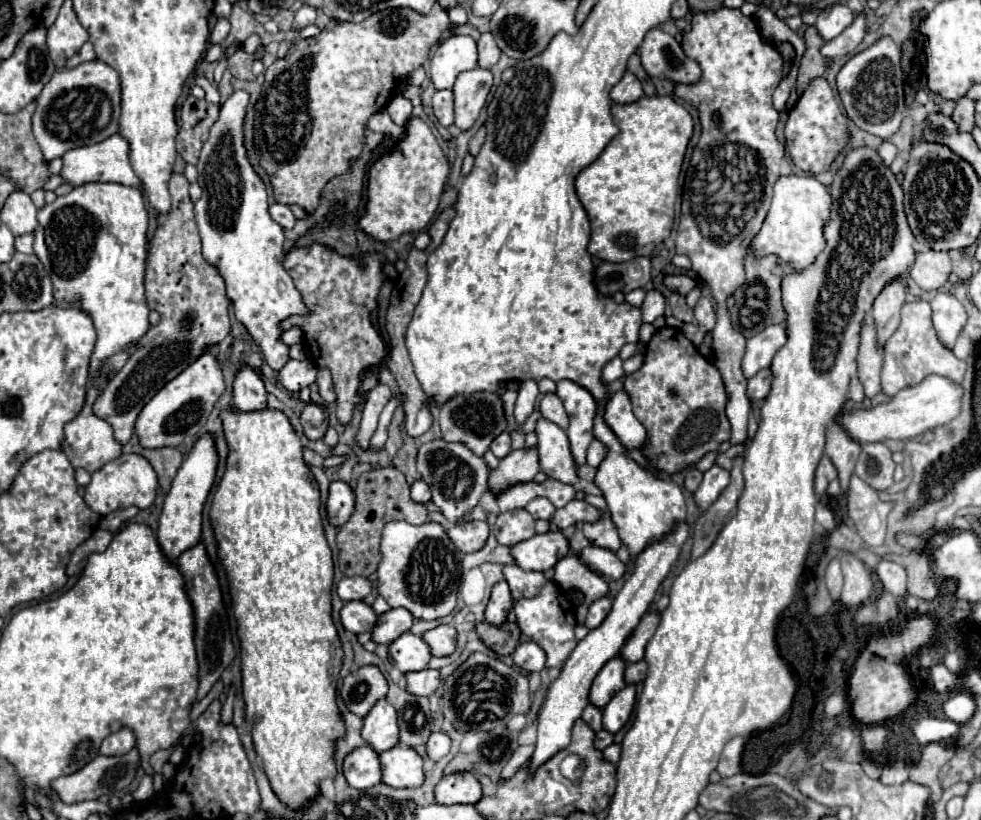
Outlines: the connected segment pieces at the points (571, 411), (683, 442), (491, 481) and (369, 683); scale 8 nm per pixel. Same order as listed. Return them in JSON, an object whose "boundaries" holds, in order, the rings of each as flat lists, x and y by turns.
{"boundaries":[[[562,379,558,383,556,395,562,399,566,413,570,417,570,425,566,433,570,439,570,451,572,451,574,463,576,467,580,467,586,463,586,449,594,439,592,425,594,425,598,405,588,389,568,379]],[[662,327,654,333,646,345,644,365,624,379,624,391,630,395,634,415,646,427,642,453,648,463,644,469,658,477,670,477,696,465,706,453,718,451,720,443,730,439,722,377,676,327]],[[520,449,510,451,496,469,488,475,488,491,496,495,496,491,506,491,512,483,528,483,540,471,536,449]],[[366,665,346,675,340,687,344,705,358,717,364,717,378,699,386,697,386,693,388,683,376,665]]]}

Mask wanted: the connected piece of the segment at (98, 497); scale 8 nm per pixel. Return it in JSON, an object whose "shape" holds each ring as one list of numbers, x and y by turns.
{"shape":[[134,453,120,455,118,459,106,463,100,471,92,475,92,481,84,489,84,501,98,515,108,515,112,511,126,509,132,505,138,509,146,509,156,499,156,487,158,487,156,473,142,455,134,455]]}

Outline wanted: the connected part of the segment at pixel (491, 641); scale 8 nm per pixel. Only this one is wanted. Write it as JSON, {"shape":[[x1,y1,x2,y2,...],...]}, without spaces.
{"shape":[[506,621,498,627,490,623,478,623,476,631,486,647,490,647,496,655,510,655,514,653,520,641,520,629,514,621]]}

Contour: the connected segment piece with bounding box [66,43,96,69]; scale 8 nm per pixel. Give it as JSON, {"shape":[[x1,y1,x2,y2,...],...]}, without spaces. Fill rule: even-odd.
{"shape":[[84,43,84,45,80,47,80,51,78,51,76,55,72,55,72,59,68,59,68,63,66,63,66,69,72,69,72,67,76,67,76,65,80,65,80,63,94,61,94,59,96,59,96,53,94,53,94,47,92,47,92,43]]}

